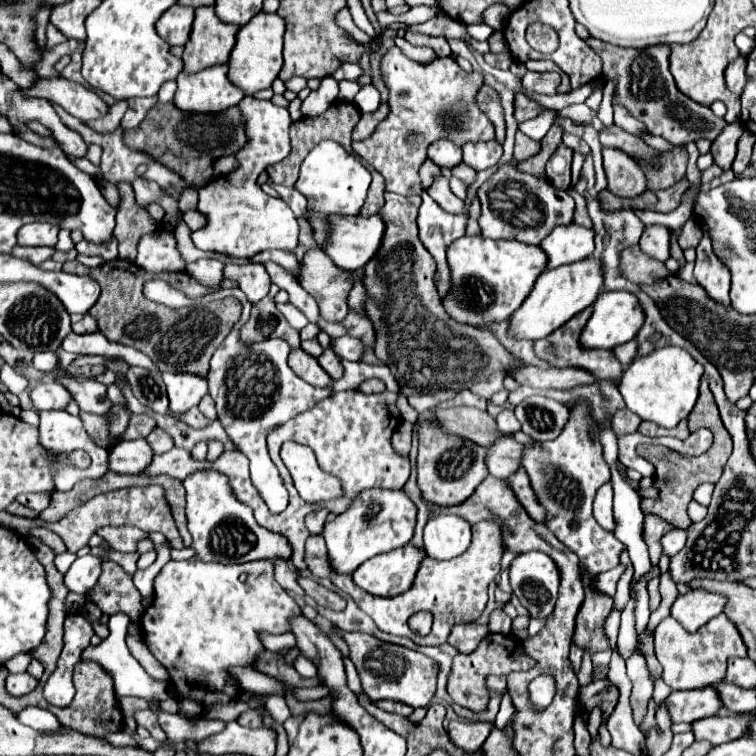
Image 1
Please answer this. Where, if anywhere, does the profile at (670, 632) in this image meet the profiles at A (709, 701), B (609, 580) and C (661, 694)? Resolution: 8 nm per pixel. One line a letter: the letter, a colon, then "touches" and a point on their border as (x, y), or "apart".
A: touches (693, 689)
B: apart
C: touches (666, 683)

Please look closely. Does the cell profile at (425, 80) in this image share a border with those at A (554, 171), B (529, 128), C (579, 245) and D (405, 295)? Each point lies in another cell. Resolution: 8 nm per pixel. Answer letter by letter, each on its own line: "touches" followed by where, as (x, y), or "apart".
A: apart
B: apart
C: apart
D: touches (402, 194)

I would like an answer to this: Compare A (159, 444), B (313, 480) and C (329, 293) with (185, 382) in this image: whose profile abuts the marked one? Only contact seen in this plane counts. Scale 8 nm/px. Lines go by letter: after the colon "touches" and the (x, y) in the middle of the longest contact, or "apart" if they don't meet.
A: apart
B: apart
C: apart

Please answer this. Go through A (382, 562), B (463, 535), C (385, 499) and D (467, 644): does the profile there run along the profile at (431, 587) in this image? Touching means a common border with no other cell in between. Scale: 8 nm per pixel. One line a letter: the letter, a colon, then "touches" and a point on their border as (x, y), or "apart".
A: touches (388, 596)
B: touches (455, 556)
C: touches (343, 573)
D: touches (455, 626)

